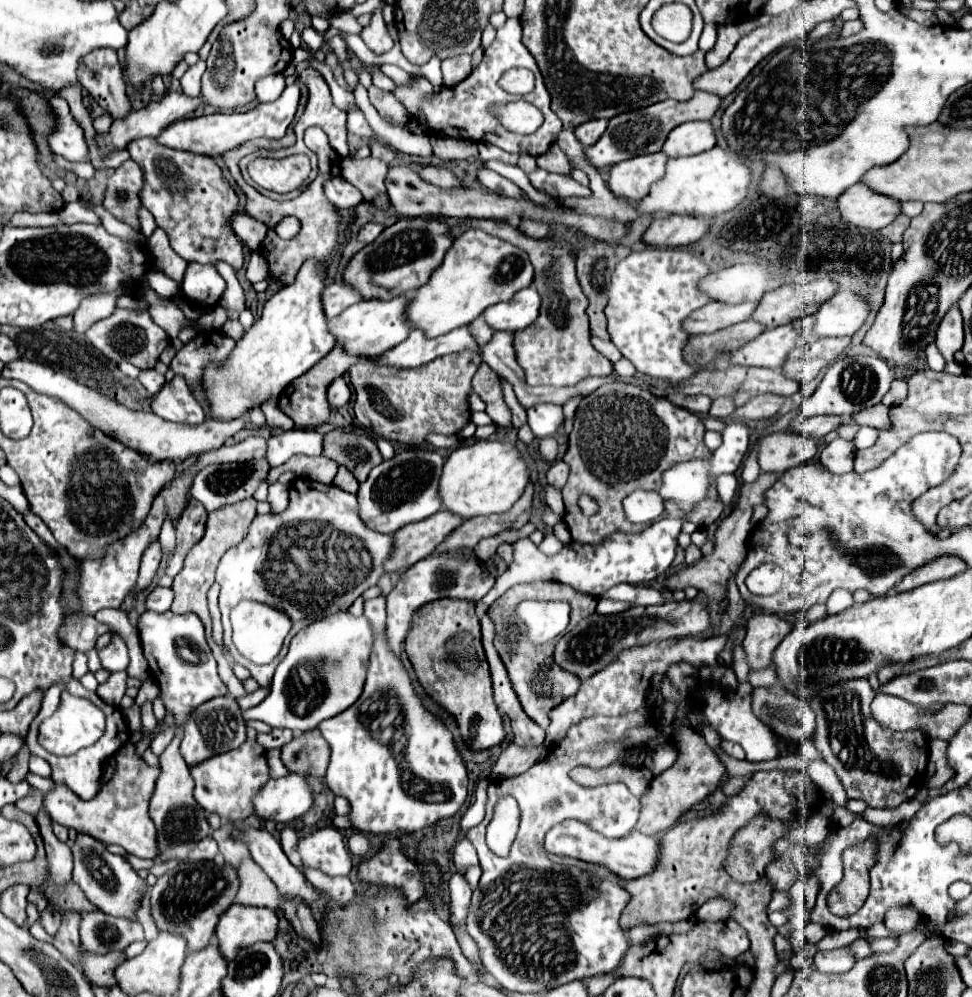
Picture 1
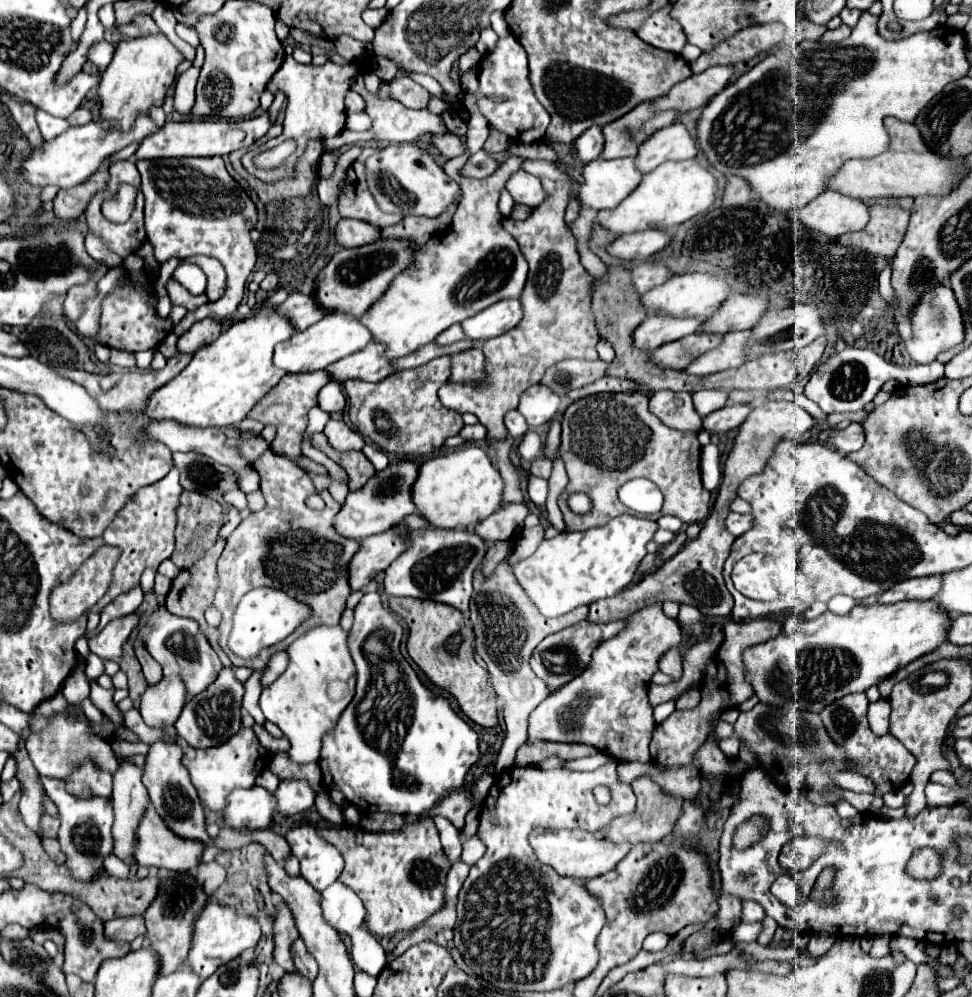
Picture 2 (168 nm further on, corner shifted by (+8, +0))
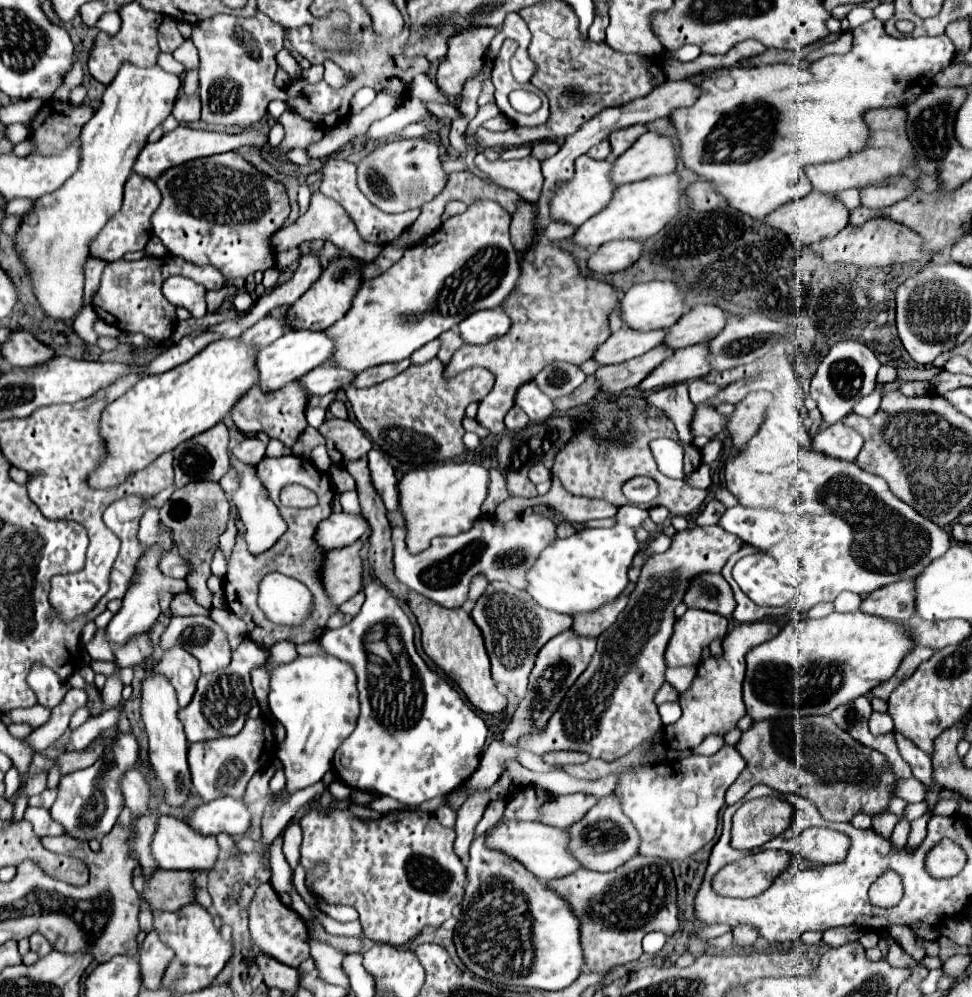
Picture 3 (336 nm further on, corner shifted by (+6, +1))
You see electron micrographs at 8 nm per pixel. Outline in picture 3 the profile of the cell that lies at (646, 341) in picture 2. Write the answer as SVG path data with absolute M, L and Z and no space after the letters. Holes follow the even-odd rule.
M621 328L617 332L613 332L607 342L603 342L597 350L595 350L595 360L605 366L605 364L619 364L631 358L637 358L645 352L649 352L651 348L659 346L665 336L667 336L667 328L661 330L635 330L635 328Z

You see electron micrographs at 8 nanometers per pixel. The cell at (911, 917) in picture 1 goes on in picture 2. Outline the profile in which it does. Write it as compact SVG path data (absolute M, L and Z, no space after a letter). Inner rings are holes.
M889 935L875 937L873 949L869 951L869 955L871 955L871 957L885 957L885 955L889 955L889 953L891 953L891 951L889 951L889 941L891 941Z

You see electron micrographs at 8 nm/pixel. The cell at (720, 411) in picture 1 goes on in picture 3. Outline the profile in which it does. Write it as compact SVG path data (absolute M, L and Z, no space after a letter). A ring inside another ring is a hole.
M693 380L689 382L689 394L695 406L703 406L705 402L709 402L719 394L719 388L715 384L707 384L705 380Z

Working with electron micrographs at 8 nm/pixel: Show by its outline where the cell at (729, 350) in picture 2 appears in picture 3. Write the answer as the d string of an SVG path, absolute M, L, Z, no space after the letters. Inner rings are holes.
M695 344L681 348L671 358L667 358L665 364L657 368L657 372L651 372L651 376L647 376L639 384L639 388L647 392L647 390L657 390L661 386L703 378L713 370L709 356L711 356L709 344Z

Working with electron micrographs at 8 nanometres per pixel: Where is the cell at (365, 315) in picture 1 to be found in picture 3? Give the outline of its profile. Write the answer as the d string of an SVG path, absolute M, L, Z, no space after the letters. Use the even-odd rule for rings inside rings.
M311 330L287 332L287 336L281 336L279 340L275 340L273 344L269 344L267 348L263 348L259 352L257 364L259 364L259 376L261 378L259 378L257 386L261 386L263 390L283 388L285 384L305 376L313 368L331 360L333 354L335 354L335 342L325 332L311 332Z

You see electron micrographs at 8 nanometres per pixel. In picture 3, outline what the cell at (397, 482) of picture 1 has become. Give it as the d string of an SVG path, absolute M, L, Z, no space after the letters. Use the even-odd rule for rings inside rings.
M337 512L337 514L331 514L327 520L323 520L323 524L319 524L319 532L315 536L319 544L323 544L323 548L333 550L339 546L353 544L365 534L367 528L369 528L369 522L365 516Z

